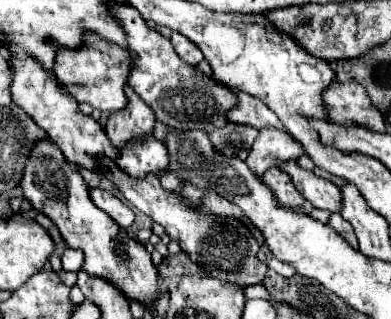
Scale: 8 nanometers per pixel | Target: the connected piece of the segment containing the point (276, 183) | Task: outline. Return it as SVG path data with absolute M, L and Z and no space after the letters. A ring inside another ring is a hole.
M271 167L263 173L263 183L271 189L271 193L275 195L275 199L281 203L281 207L285 209L295 209L305 205L305 199L301 197L301 193L297 193L297 189L291 183L291 177L281 171L279 167Z

